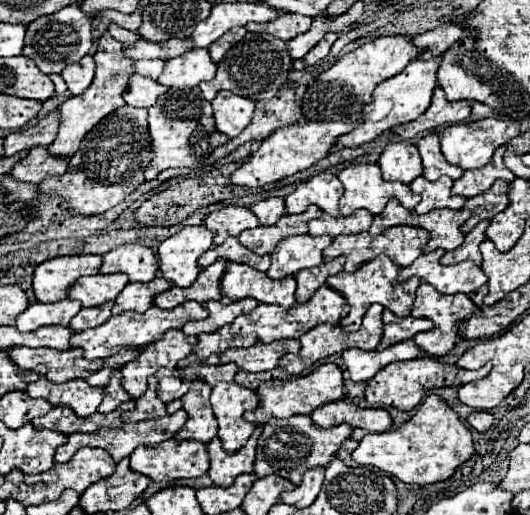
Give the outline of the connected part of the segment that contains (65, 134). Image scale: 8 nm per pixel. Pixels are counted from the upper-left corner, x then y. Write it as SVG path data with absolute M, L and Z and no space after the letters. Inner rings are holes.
M108 32L102 34L102 38L98 40L98 50L94 54L94 62L96 62L96 76L92 80L92 84L80 94L80 96L72 96L68 98L60 108L60 126L58 126L58 134L56 140L48 146L48 154L56 156L56 158L70 158L82 138L110 112L114 112L116 108L124 106L124 90L128 84L132 70L132 60L124 58L122 54L122 44L118 40L114 40Z

